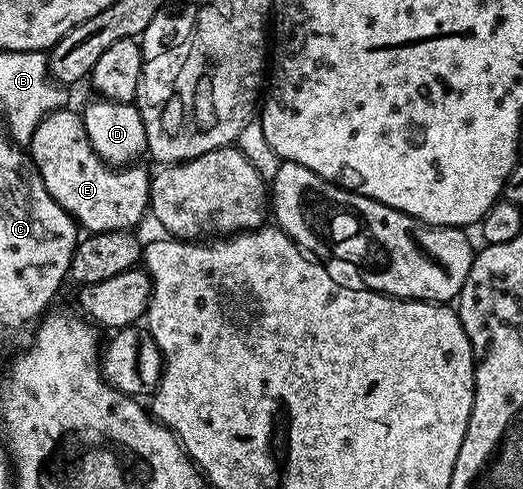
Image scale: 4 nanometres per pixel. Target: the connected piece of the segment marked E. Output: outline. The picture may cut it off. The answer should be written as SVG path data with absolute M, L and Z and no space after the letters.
M65 108L44 115L34 131L30 153L42 176L42 184L46 184L46 192L50 192L83 229L85 226L89 235L115 230L135 231L144 213L145 216L149 213L152 182L149 172L140 164L113 168L105 163L91 147L82 117L76 110Z

